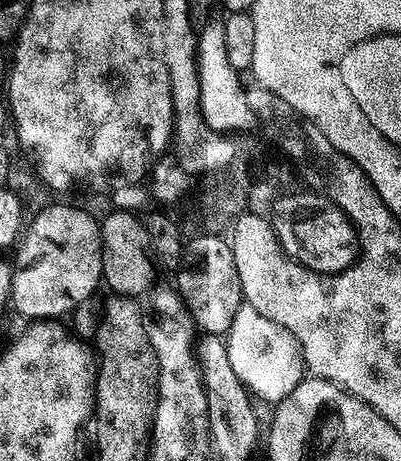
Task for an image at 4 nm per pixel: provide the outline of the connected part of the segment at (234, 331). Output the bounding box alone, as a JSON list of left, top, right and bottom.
[226,303,306,403]

